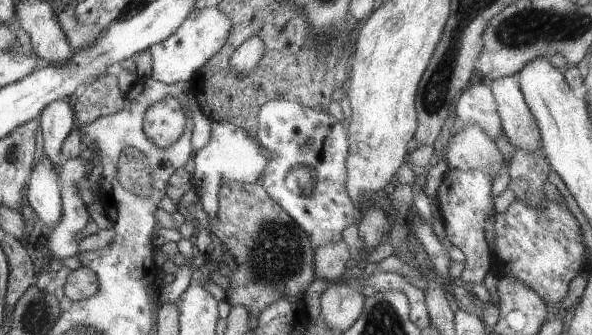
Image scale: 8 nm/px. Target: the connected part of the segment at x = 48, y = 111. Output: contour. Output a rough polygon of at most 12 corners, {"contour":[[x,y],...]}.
{"contour":[[61,98],[39,118],[43,155],[60,171],[60,147],[76,125],[74,111]]}

